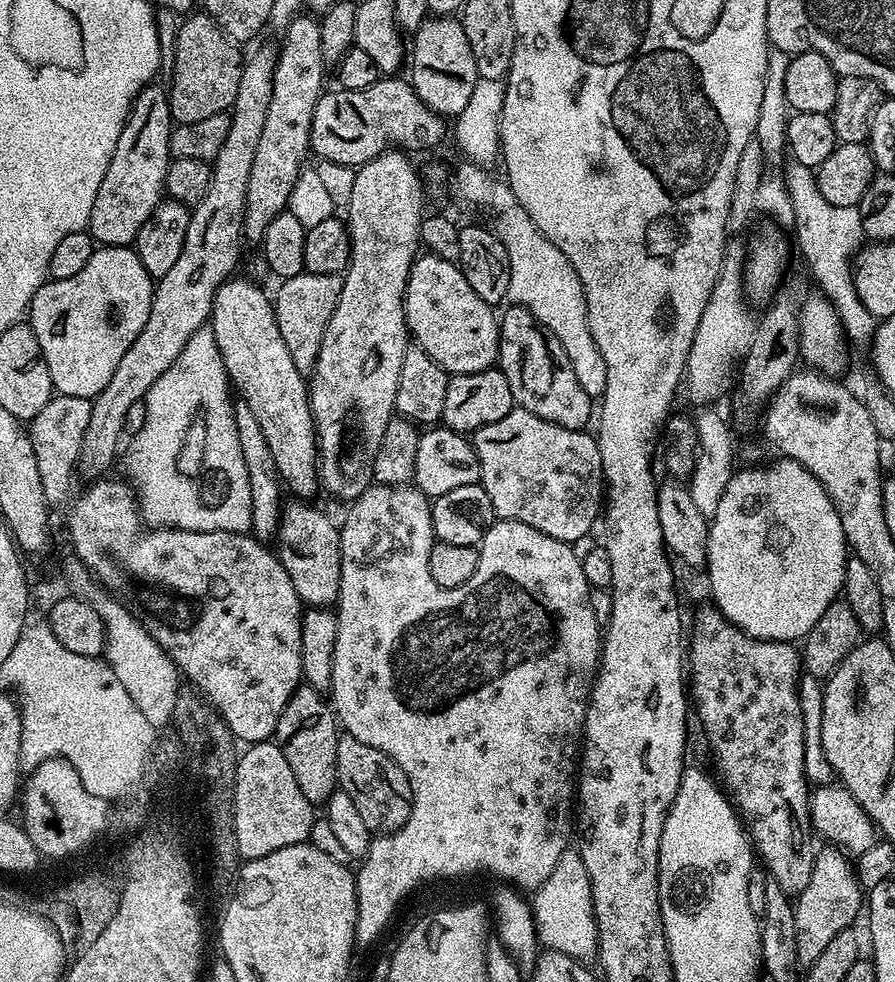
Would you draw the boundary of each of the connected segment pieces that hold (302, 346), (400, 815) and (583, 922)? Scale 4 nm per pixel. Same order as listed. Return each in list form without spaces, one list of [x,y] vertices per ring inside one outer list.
[[[302,271],[296,276],[289,276],[279,281],[280,289],[274,292],[274,307],[278,330],[282,330],[282,342],[286,342],[286,350],[290,350],[290,358],[294,358],[294,366],[305,374],[311,373],[316,365],[318,350],[322,346],[322,338],[326,334],[326,326],[338,306],[338,298],[344,285],[343,275],[314,274]]]
[[[344,734],[338,742],[336,755],[336,782],[339,791],[354,798],[354,807],[362,822],[373,834],[396,832],[408,821],[412,813],[412,791],[406,774],[382,750],[358,742],[358,738]]]
[[[569,850],[558,858],[558,866],[542,886],[535,889],[530,903],[533,921],[539,943],[545,949],[554,952],[565,952],[575,960],[588,962],[598,952],[598,933],[596,931],[596,915],[592,909],[592,883],[586,874],[586,866],[582,862],[579,851]]]

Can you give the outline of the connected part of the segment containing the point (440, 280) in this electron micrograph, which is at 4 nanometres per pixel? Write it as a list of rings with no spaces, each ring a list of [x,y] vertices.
[[[420,254],[408,275],[404,291],[404,317],[411,339],[449,374],[474,374],[497,363],[500,325],[493,305],[482,302],[466,282],[459,263]]]

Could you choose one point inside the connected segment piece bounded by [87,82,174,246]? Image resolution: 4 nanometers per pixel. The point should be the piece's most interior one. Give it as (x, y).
(133, 186)

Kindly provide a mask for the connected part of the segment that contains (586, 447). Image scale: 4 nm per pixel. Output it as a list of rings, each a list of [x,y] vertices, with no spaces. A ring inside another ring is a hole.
[[[513,407],[506,418],[482,426],[471,437],[474,450],[478,454],[480,482],[490,494],[497,517],[502,520],[526,522],[534,530],[542,530],[550,538],[558,538],[563,544],[575,545],[578,538],[588,536],[596,524],[596,515],[601,515],[602,501],[606,496],[602,454],[596,444],[596,436],[588,430],[575,432],[566,430],[546,418],[538,418],[524,408]]]

